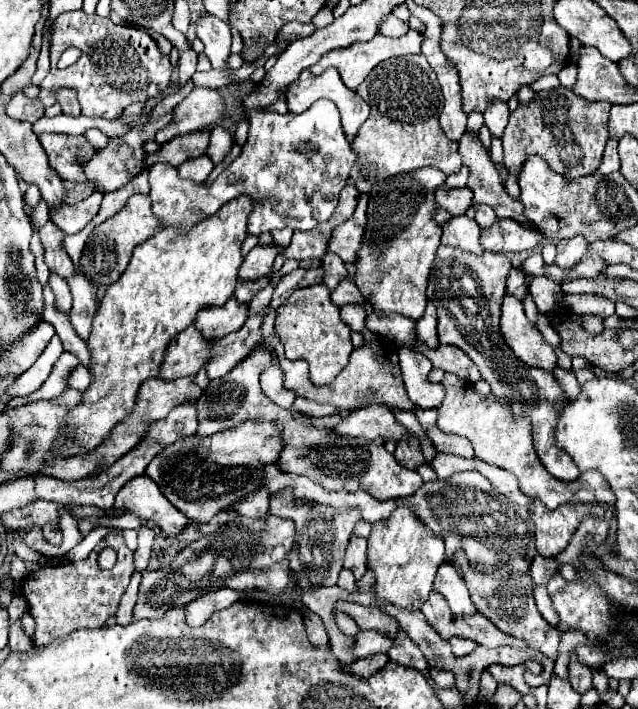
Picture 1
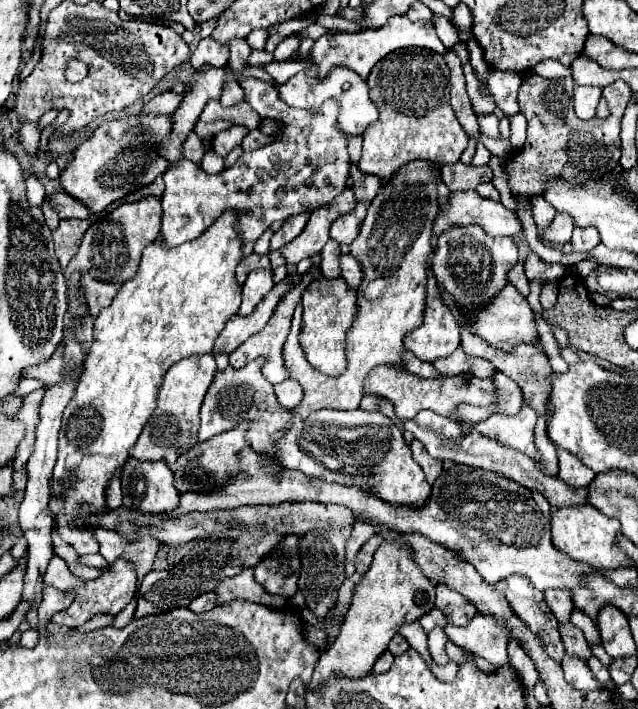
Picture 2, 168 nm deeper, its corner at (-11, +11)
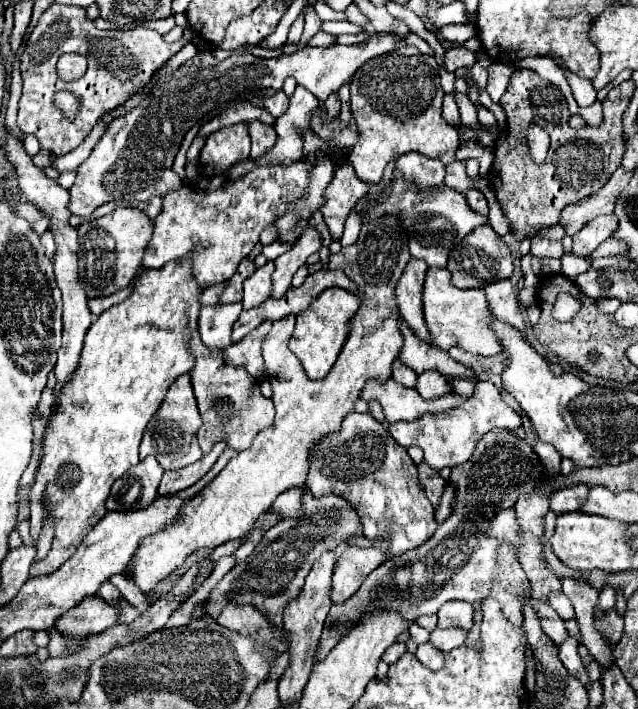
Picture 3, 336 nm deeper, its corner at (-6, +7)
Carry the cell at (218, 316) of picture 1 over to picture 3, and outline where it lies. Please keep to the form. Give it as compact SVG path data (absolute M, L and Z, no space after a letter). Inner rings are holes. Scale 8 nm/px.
M267 262L263 268L257 268L257 272L253 276L249 276L243 282L243 310L255 308L261 302L265 302L271 296L271 274L273 274L273 262Z

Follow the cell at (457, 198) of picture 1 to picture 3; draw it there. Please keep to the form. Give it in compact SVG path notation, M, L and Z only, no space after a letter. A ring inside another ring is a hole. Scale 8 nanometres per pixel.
M455 160L451 166L447 166L445 184L457 192L467 192L471 188L471 178L465 174L465 162Z

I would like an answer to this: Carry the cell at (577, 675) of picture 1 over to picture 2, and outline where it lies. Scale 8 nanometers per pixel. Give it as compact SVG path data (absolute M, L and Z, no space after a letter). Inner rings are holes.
M570 622L560 624L558 630L560 630L560 638L562 638L564 646L566 646L566 652L568 652L570 656L580 656L580 658L584 658L584 660L588 660L588 658L592 656L590 646L588 646L588 642L586 642L582 630L578 630L578 628L576 628L574 624L570 624Z

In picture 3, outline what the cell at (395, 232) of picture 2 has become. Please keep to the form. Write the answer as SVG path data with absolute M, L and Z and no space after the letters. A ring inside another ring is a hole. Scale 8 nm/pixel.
M381 216L379 220L371 220L367 224L363 224L359 240L347 248L341 248L339 254L331 254L329 258L329 268L339 268L343 270L357 286L361 286L363 296L361 296L361 306L355 312L355 316L349 320L349 336L345 340L340 355L335 362L335 366L331 368L329 376L325 380L309 380L307 374L303 372L303 366L299 364L299 360L291 354L291 350L287 348L289 338L293 334L295 328L295 316L285 316L283 320L277 320L269 332L269 336L263 342L263 358L265 358L265 370L273 388L273 404L275 404L275 422L273 426L269 426L267 430L259 432L251 444L249 450L239 452L223 470L221 474L195 498L191 498L183 510L181 510L181 518L175 522L175 526L165 528L153 536L147 536L139 542L139 548L135 552L135 584L141 588L141 592L147 596L167 574L171 574L175 568L179 568L183 564L183 560L197 550L213 550L219 544L225 544L229 540L237 540L243 538L251 526L255 524L255 520L269 510L269 506L273 504L273 500L285 492L287 488L293 486L303 486L305 478L307 478L307 470L309 470L309 450L315 446L315 442L319 438L323 438L329 432L337 432L343 418L353 410L355 400L359 398L359 392L363 388L363 384L367 382L367 378L379 378L385 380L391 376L391 364L393 360L399 356L399 350L403 346L403 334L399 328L401 314L399 314L399 306L395 300L395 286L399 276L403 274L405 266L409 264L411 254L409 254L409 246L407 246L407 234L403 232L403 226L399 224L397 216Z

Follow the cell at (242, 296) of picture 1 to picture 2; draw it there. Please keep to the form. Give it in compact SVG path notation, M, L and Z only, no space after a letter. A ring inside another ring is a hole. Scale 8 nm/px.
M252 252L250 256L242 258L242 262L240 262L238 268L236 268L236 282L238 282L238 286L242 286L242 284L246 282L246 276L248 276L252 270L256 270L256 268L270 268L268 256L258 256L258 254Z

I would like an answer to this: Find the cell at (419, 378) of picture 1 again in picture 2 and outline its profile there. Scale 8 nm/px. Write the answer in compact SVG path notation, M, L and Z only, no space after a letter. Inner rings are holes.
M432 254L428 256L428 282L426 282L426 306L424 322L418 330L406 336L406 350L414 352L420 360L434 362L440 356L450 356L460 344L460 328L452 320L452 312L440 304L440 290L432 274Z

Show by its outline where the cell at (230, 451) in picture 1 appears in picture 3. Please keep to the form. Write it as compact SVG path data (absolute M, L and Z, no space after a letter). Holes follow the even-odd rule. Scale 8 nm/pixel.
M225 440L217 442L213 446L213 450L209 454L205 454L201 460L197 460L195 464L189 464L187 468L181 468L181 470L165 472L165 476L161 478L161 484L159 484L159 496L175 494L175 492L179 492L183 488L189 488L191 484L199 482L211 470L211 466L217 462L217 458L225 450L225 446L227 446Z

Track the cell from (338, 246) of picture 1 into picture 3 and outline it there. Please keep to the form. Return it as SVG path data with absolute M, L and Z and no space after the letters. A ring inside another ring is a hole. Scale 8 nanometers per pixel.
M343 164L335 170L331 184L325 188L325 204L321 206L321 214L325 224L329 226L331 238L341 240L345 218L349 216L355 200L361 200L369 192L369 186L355 176L351 164Z

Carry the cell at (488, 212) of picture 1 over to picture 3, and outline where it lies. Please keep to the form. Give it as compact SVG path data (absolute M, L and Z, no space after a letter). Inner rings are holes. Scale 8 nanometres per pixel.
M469 190L465 196L467 196L467 204L469 204L475 212L479 212L479 214L487 214L487 212L489 212L487 200L485 200L485 196L483 196L481 190Z

